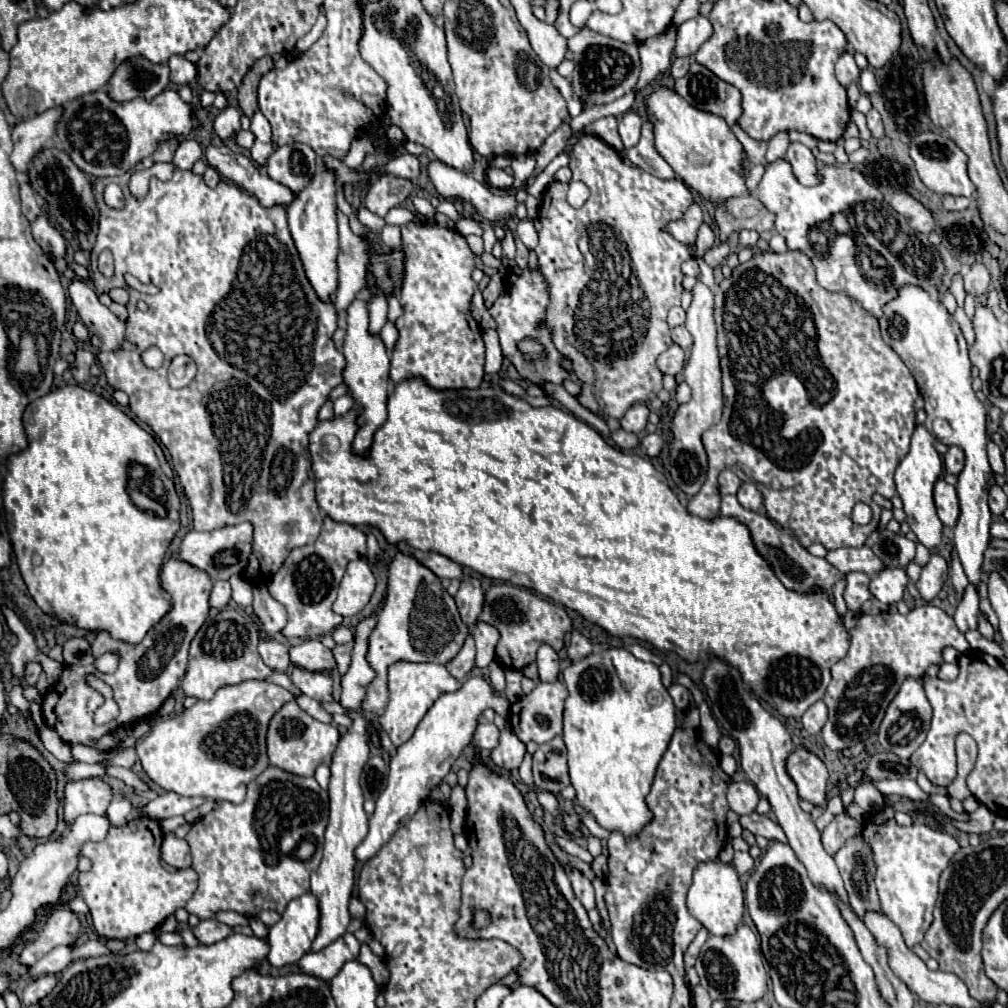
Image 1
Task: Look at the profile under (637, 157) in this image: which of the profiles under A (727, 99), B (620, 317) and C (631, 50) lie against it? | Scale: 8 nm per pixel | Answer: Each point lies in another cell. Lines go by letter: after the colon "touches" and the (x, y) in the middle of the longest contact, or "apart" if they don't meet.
A: apart
B: touches (651, 173)
C: apart

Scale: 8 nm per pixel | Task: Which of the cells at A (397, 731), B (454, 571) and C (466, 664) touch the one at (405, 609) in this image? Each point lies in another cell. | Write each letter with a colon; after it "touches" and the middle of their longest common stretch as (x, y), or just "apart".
A: touches (409, 662)
B: touches (424, 566)
C: touches (454, 656)

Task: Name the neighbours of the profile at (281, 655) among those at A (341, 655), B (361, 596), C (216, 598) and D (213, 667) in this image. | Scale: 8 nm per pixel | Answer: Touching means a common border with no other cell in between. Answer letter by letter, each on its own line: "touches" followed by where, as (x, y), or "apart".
A: apart
B: apart
C: apart
D: touches (261, 657)

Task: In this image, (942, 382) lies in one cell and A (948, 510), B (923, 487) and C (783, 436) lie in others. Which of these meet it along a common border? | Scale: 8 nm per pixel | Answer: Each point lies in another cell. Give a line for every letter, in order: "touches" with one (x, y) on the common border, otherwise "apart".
A: touches (958, 505)
B: touches (930, 432)
C: touches (898, 356)

